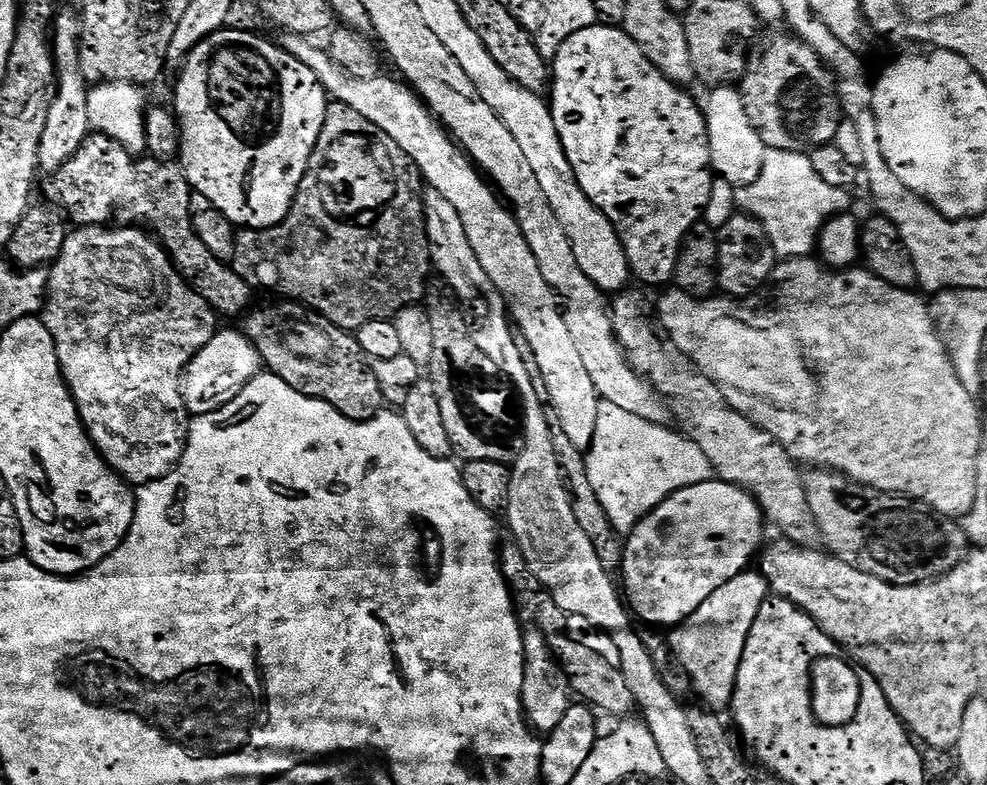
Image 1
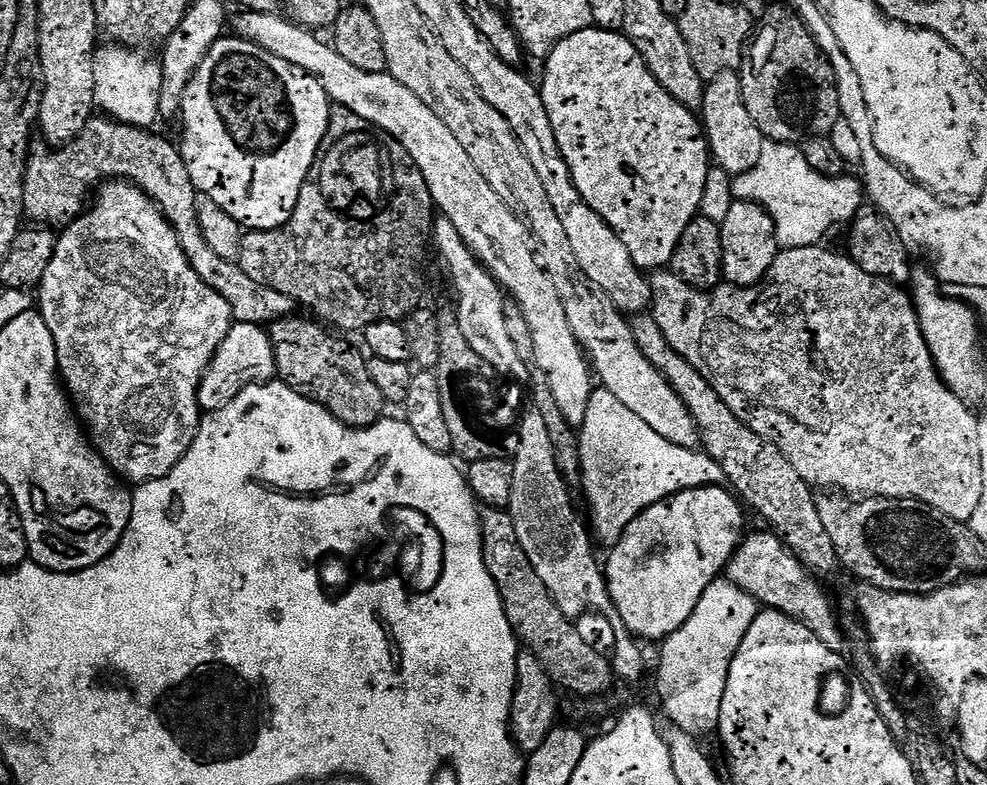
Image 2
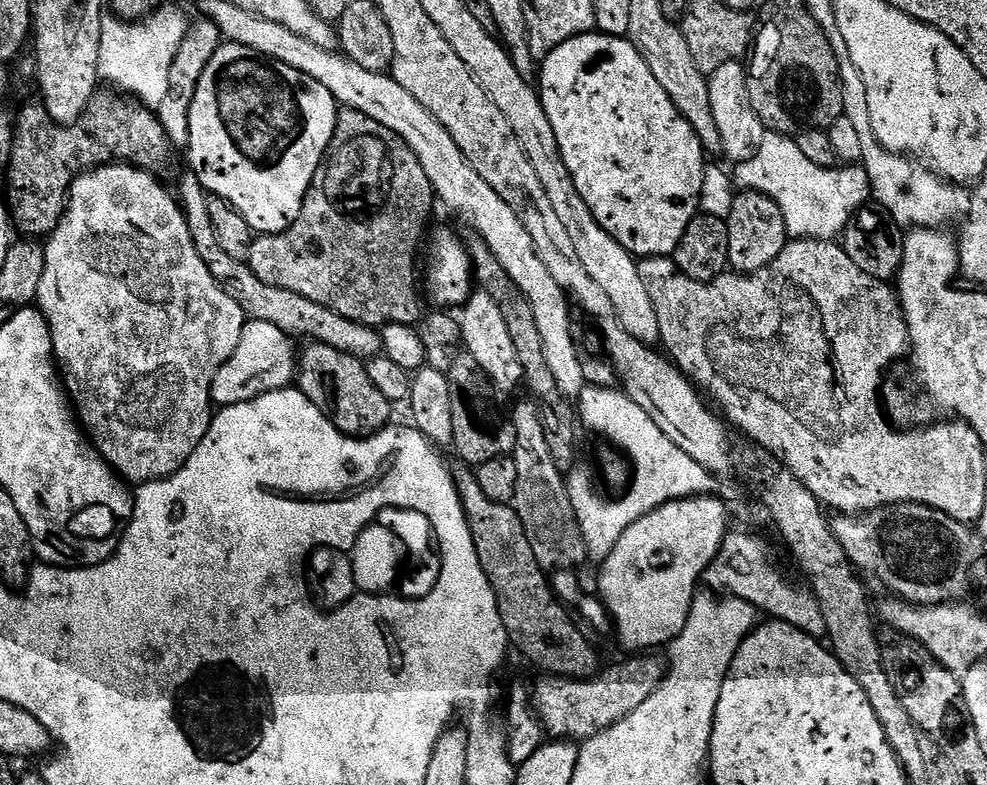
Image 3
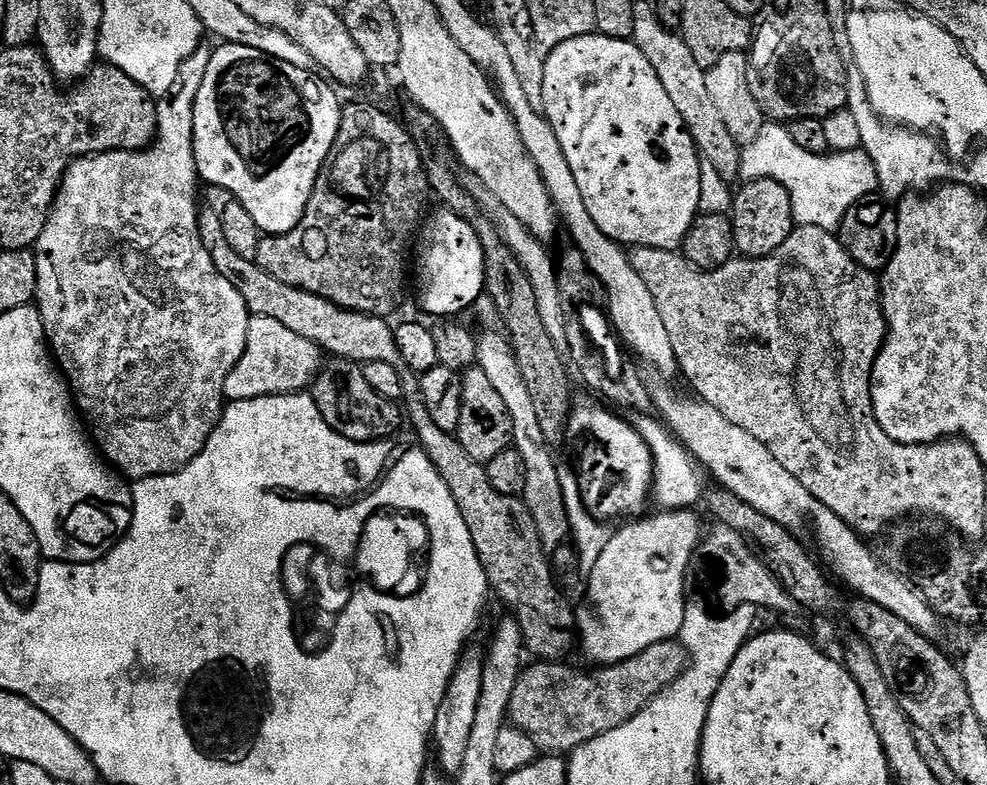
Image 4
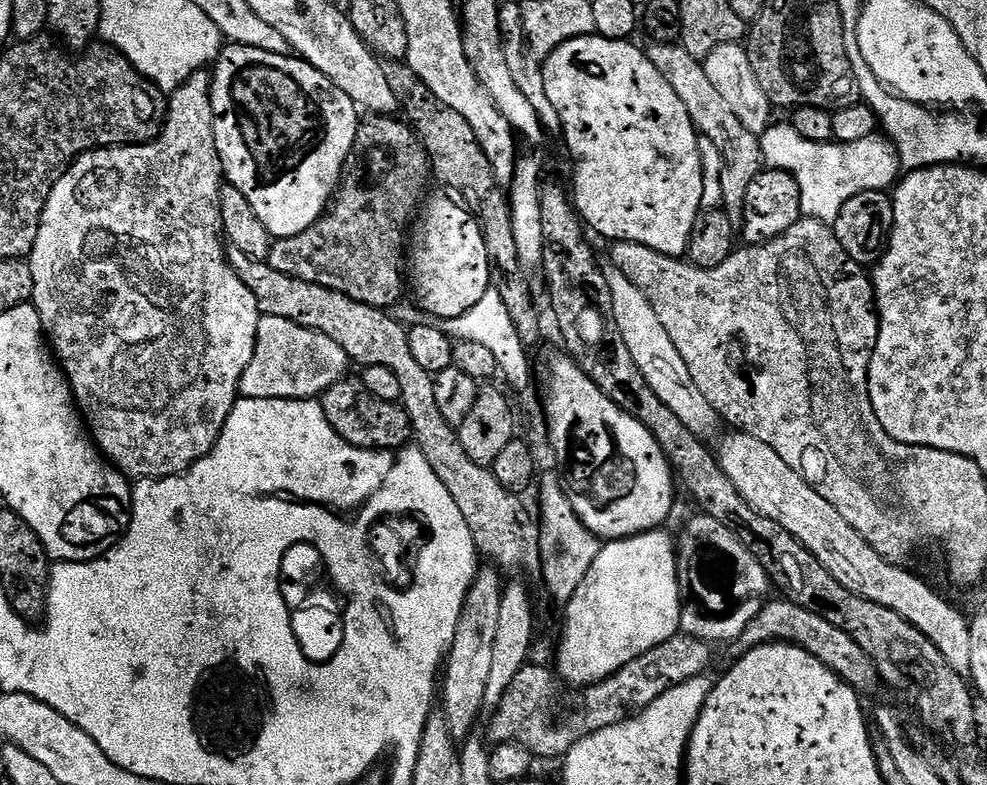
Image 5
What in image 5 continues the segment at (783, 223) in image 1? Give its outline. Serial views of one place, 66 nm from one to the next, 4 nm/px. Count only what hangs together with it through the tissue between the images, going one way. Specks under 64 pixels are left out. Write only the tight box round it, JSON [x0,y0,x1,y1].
[759,123,898,225]

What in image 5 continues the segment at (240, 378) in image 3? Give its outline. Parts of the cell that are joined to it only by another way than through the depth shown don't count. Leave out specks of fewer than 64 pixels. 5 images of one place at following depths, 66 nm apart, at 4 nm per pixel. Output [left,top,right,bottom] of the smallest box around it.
[240,315,350,400]

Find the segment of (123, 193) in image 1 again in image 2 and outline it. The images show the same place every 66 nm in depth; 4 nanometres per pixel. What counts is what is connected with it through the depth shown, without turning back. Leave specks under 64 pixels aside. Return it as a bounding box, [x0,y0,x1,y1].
[24,118,294,326]

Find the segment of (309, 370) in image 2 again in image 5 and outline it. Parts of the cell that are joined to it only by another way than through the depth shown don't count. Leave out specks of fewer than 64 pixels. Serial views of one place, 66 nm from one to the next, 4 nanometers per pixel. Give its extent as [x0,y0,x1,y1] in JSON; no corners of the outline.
[322,378,413,452]

